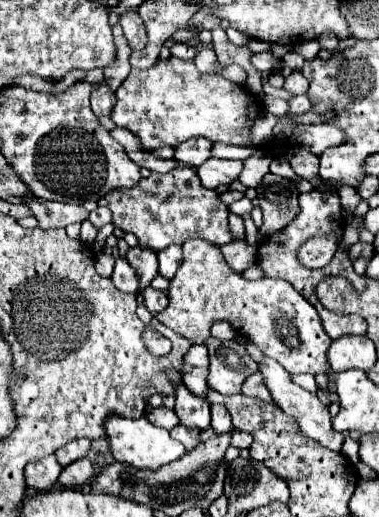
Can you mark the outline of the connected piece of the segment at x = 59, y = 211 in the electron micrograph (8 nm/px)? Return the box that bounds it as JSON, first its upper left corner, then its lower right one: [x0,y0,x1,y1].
[25,197,89,229]

